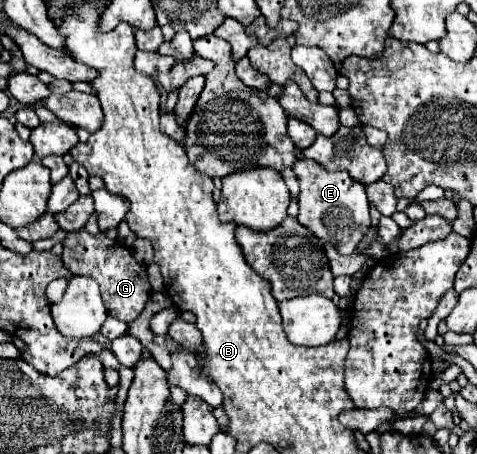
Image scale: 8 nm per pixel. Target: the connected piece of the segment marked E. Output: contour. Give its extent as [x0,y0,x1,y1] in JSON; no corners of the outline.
[293,158,371,254]

